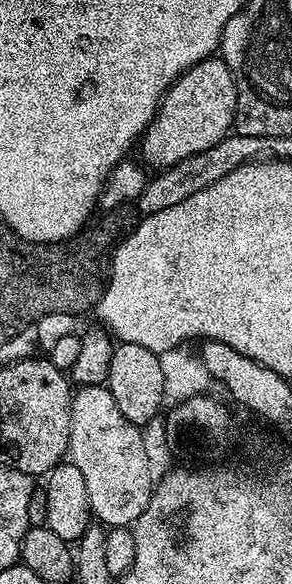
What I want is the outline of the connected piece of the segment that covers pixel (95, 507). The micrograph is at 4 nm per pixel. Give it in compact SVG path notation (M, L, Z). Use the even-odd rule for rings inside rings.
M84 386L73 391L68 458L84 475L91 515L106 528L133 527L140 512L148 508L152 463L144 453L142 430L120 412L109 386Z

